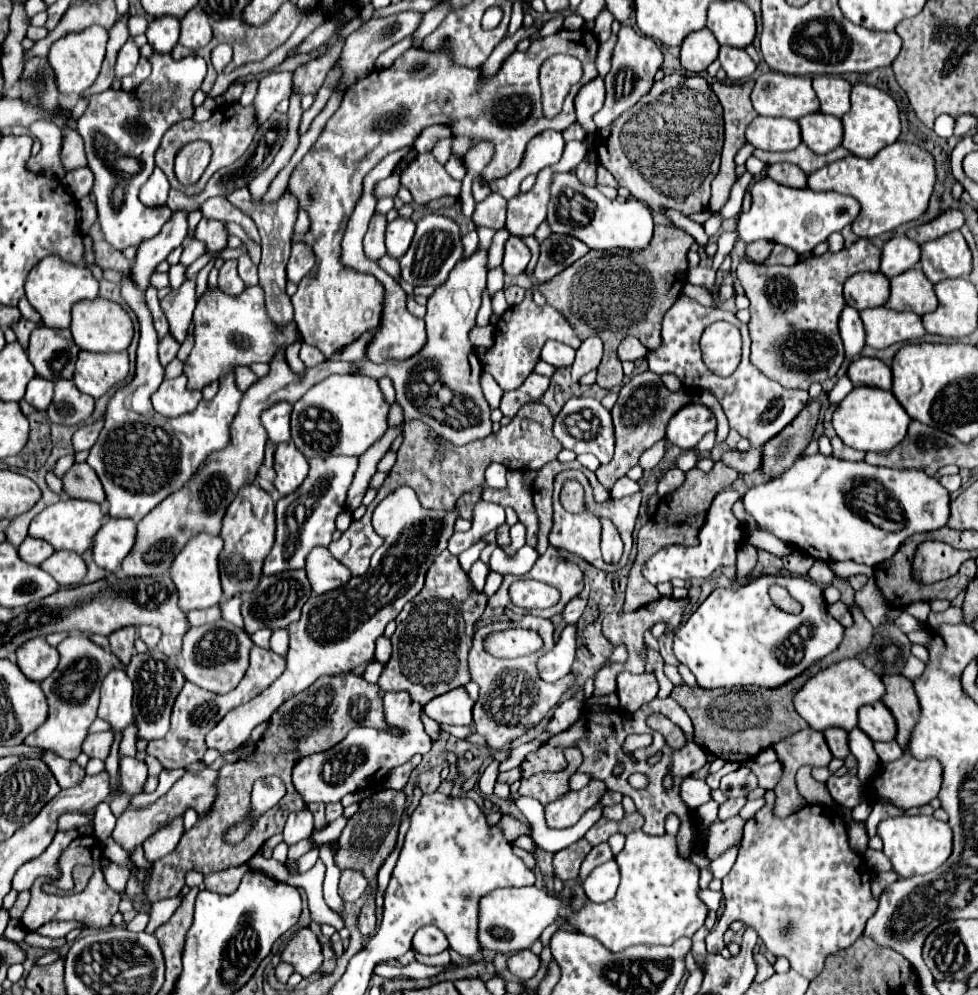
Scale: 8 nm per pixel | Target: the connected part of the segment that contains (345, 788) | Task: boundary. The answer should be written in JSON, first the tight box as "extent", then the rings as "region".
{"extent":[293,692,431,804],"region":[[[387,692],[383,702],[387,726],[397,728],[401,734],[395,736],[389,730],[377,728],[353,728],[353,732],[349,732],[337,746],[297,760],[293,766],[293,786],[305,804],[339,802],[349,792],[371,788],[373,780],[379,784],[393,766],[407,762],[413,754],[427,754],[431,750],[431,738],[419,720],[423,708],[413,702],[407,692]]]}

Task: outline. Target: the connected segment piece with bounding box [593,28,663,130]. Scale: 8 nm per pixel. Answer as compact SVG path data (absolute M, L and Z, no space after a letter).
M621 28L621 32L617 34L619 42L613 50L613 58L611 58L611 70L605 76L605 88L607 88L607 98L603 108L593 116L593 122L597 126L597 130L609 126L613 120L617 120L617 116L621 116L625 110L629 110L631 106L635 106L639 102L641 96L645 96L651 86L653 86L653 78L655 72L659 70L661 62L663 62L663 54L659 50L659 46L645 34L641 34L635 28Z

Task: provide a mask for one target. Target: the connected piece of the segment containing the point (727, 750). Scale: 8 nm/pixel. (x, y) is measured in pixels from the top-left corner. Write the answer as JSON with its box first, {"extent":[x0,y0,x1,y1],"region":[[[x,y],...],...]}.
{"extent":[671,608,873,762],"region":[[[853,608],[853,620],[855,624],[845,630],[845,638],[841,646],[831,652],[827,658],[819,660],[813,664],[809,670],[805,670],[801,676],[793,678],[781,688],[773,690],[761,690],[755,686],[743,686],[743,688],[713,688],[713,690],[703,690],[703,688],[689,688],[689,686],[675,686],[671,696],[681,704],[681,708],[689,714],[693,728],[695,728],[695,742],[715,754],[717,758],[731,760],[731,762],[747,762],[753,756],[757,756],[761,750],[775,746],[783,738],[809,728],[809,724],[795,714],[793,706],[793,696],[805,686],[805,682],[819,674],[821,670],[829,668],[831,664],[837,664],[845,658],[855,658],[859,656],[867,646],[869,640],[873,638],[873,626],[869,620],[861,614],[859,608]]]}

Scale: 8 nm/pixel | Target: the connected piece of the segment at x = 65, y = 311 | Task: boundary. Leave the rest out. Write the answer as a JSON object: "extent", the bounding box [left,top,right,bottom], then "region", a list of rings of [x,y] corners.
{"extent":[25,256,99,328],"region":[[[57,256],[43,258],[29,272],[25,284],[25,296],[29,304],[41,314],[41,320],[49,328],[69,328],[71,324],[71,308],[81,300],[93,300],[99,296],[99,282],[91,274],[91,270],[83,264],[71,264]]]}

